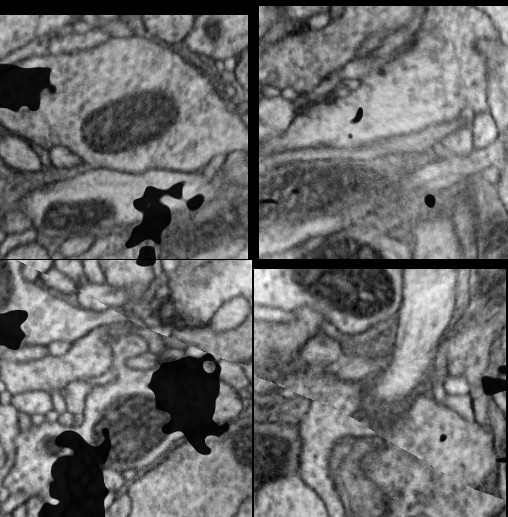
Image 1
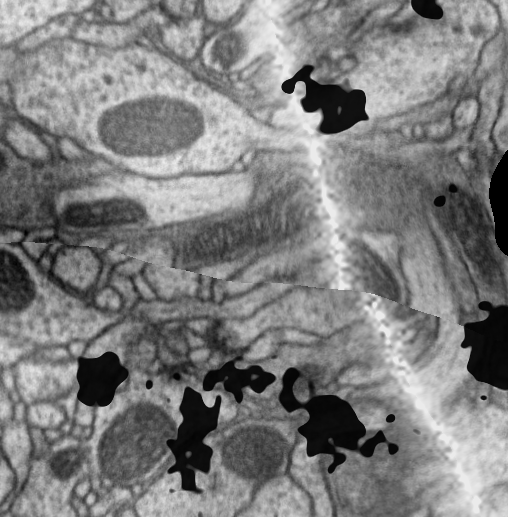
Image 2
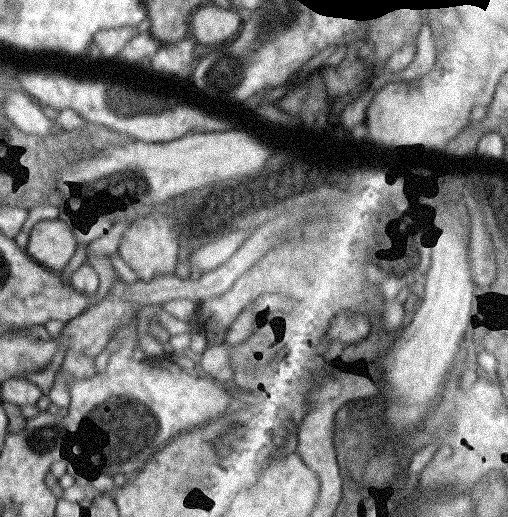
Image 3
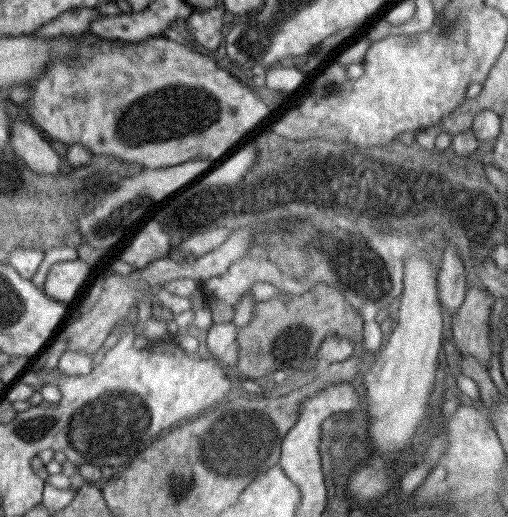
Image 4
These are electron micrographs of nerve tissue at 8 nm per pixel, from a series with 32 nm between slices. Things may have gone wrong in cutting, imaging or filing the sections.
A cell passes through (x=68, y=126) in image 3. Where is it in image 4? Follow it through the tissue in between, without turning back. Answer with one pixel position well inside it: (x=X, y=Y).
(x=77, y=157)

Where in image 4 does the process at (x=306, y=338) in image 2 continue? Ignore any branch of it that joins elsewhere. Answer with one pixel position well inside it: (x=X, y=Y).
(x=262, y=291)

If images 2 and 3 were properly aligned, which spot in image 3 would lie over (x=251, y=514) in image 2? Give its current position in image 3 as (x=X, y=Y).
(x=256, y=494)

